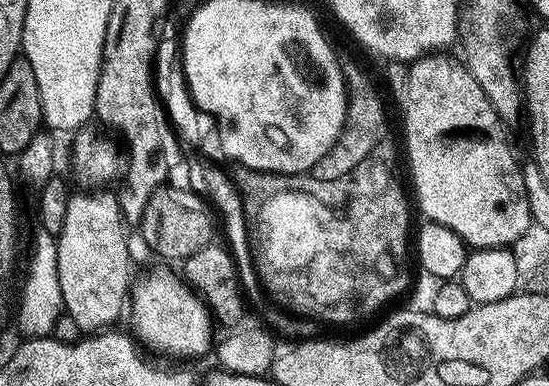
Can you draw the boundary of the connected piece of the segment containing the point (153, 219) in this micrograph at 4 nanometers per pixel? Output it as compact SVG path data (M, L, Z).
M158 188L154 191L154 195L150 195L146 203L146 211L138 226L138 232L144 236L145 243L158 256L180 263L185 257L194 255L194 251L202 251L202 247L213 244L212 221L214 225L214 217L197 194L191 191L183 193L180 189L168 188Z

